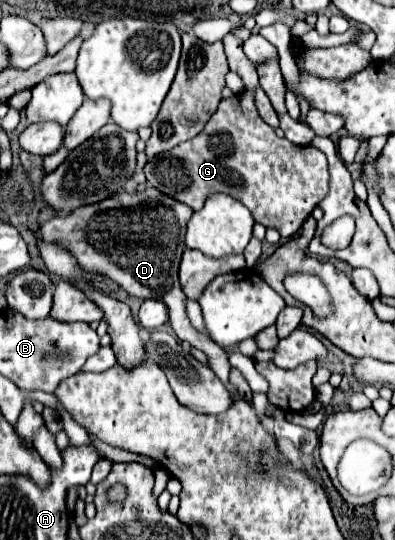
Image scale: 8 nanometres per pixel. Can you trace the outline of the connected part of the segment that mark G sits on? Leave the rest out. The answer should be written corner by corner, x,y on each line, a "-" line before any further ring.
228,33
222,41
230,69
244,81
244,93
222,99
218,111
194,139
148,159
144,167
146,179
152,187
186,203
194,211
204,207
206,197
226,193
244,203
252,211
256,223
274,227
282,237
292,237
326,195
326,157
310,145
298,147
288,139
280,139
274,129
260,119
252,95
254,87
258,87
256,65
244,55
240,39

